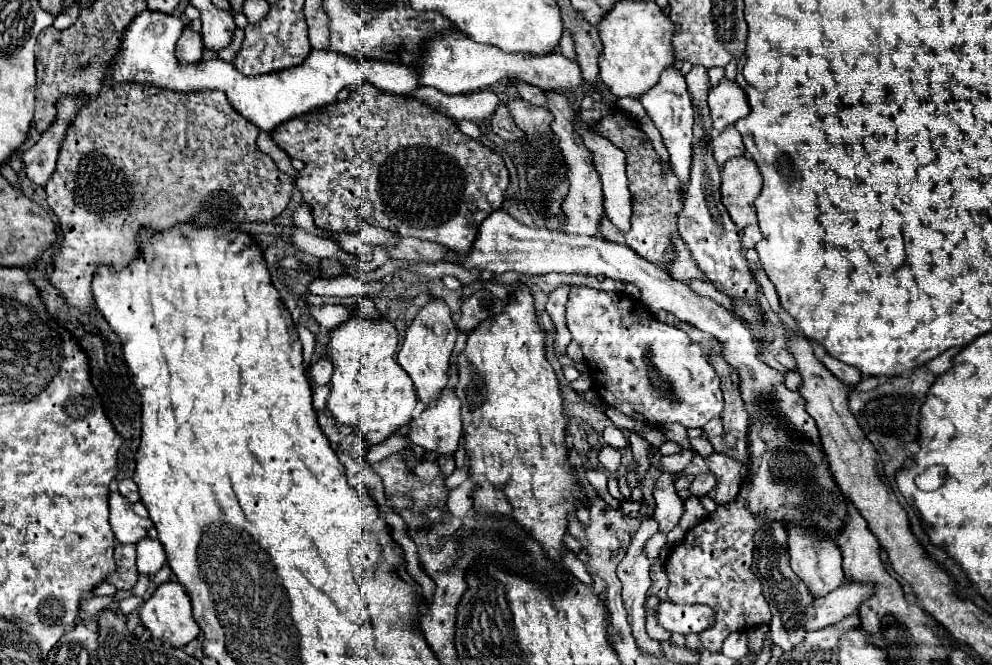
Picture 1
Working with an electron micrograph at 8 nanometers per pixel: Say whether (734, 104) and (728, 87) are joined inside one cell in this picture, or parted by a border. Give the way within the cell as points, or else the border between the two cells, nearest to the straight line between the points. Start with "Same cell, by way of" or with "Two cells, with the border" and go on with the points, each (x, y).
Same cell, by way of (733, 96)

